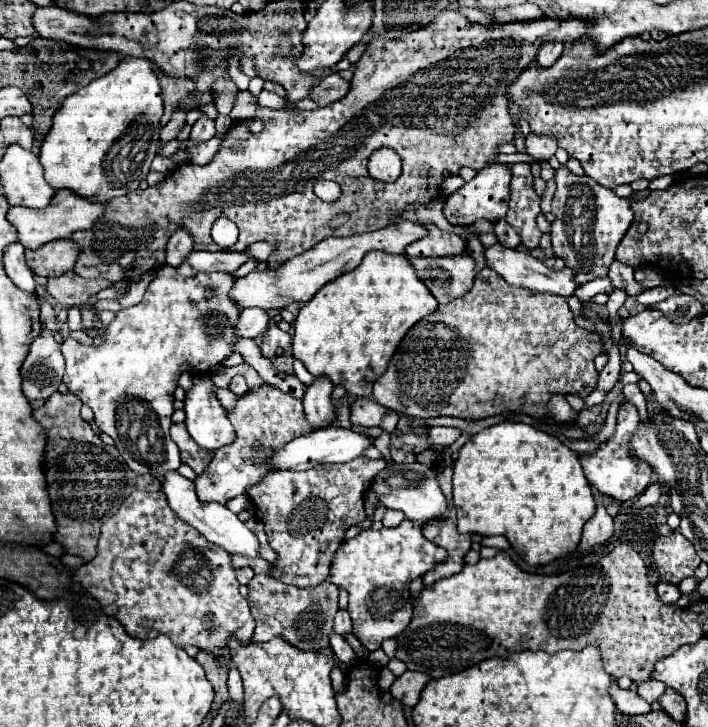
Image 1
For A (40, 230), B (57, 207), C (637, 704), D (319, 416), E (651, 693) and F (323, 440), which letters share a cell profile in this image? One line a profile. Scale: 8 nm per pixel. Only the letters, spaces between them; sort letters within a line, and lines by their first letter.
A B
C
D
E
F

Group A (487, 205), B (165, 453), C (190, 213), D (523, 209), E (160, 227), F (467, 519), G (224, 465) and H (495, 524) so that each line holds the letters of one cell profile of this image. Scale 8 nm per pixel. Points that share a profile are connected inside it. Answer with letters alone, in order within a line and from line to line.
A
B
C E
D
F H
G

